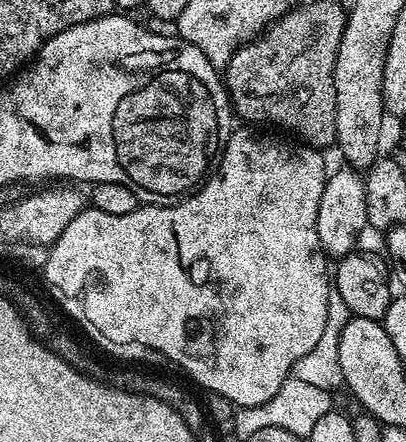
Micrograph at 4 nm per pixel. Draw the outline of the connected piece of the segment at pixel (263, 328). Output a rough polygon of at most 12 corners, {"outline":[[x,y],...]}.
{"outline":[[317,147],[87,206],[46,279],[110,343],[264,405],[324,334]]}

